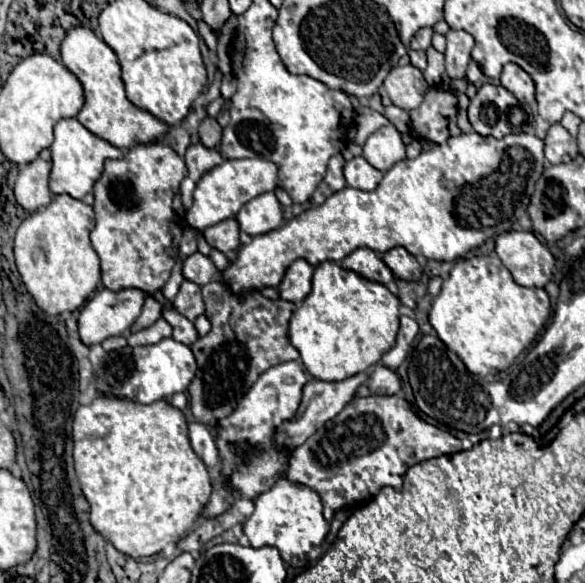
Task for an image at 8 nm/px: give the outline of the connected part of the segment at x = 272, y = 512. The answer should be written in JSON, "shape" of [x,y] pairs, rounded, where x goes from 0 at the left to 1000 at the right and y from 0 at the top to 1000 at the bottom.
{"shape":[[[477,820],[463,840],[432,854],[436,878],[419,892],[415,916],[426,923],[432,940],[470,937],[494,971],[532,971],[549,957],[549,933],[562,913],[562,895],[552,889],[552,864],[538,840],[494,827],[491,820]]]}

